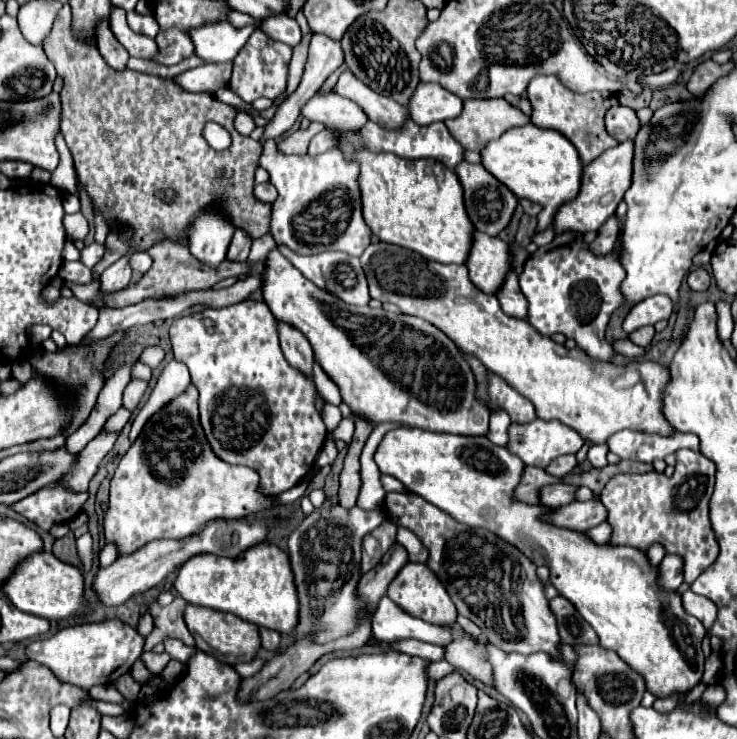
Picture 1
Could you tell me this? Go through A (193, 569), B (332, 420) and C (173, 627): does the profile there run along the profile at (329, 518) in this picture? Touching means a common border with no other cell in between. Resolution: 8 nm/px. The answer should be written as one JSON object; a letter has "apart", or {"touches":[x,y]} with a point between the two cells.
{"A":{"touches":[296,591]},"B":"apart","C":"apart"}

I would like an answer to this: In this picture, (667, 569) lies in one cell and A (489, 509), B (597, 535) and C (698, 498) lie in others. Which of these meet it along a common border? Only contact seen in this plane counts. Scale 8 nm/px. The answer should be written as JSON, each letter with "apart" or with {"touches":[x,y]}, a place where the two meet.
{"A":{"touches":[660,584]},"B":"apart","C":{"touches":[682,561]}}

